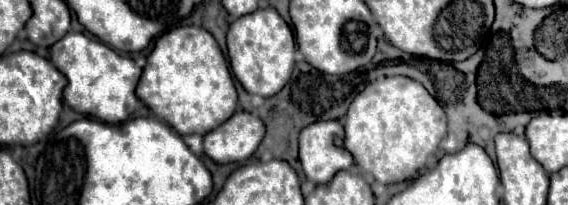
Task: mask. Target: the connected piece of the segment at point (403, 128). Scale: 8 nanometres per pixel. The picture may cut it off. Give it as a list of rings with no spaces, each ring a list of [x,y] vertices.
[[[391,76],[367,84],[341,120],[345,148],[353,154],[355,164],[381,184],[411,180],[425,168],[427,158],[437,152],[437,144],[447,134],[447,114],[439,102],[407,76]]]

